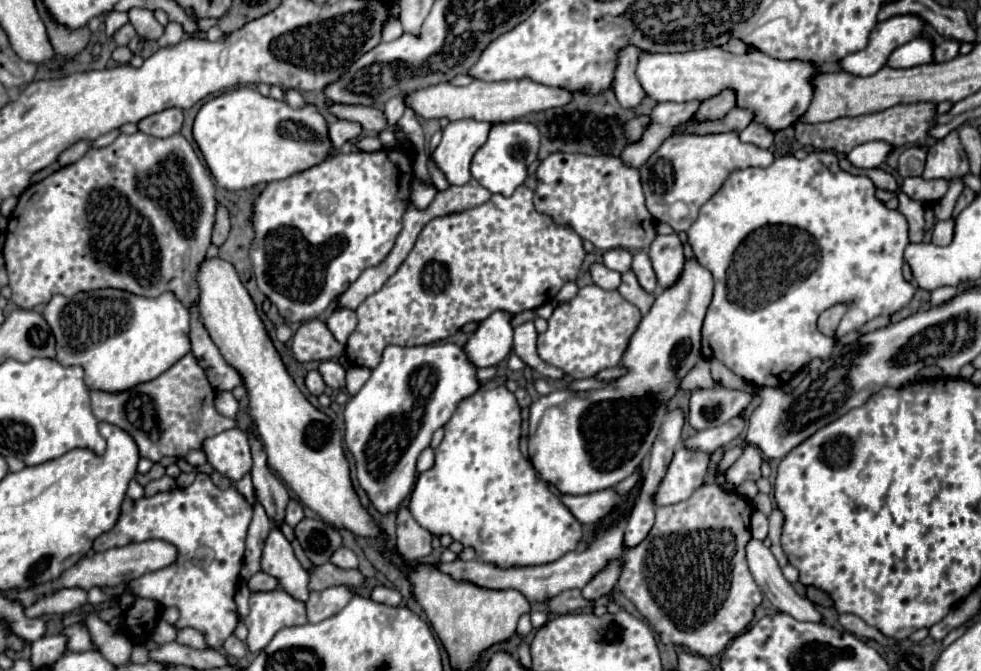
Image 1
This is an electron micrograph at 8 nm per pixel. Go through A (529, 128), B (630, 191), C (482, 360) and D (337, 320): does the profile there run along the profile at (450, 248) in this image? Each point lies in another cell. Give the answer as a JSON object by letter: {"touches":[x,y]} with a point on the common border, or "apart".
{"A":{"touches":[512,192]},"B":{"touches":[554,219]},"C":{"touches":[497,311]},"D":{"touches":[354,328]}}

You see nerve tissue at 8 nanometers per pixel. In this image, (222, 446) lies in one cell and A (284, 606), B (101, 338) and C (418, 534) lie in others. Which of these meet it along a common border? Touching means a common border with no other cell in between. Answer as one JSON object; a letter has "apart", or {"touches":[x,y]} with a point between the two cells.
{"A":"apart","B":"apart","C":"apart"}

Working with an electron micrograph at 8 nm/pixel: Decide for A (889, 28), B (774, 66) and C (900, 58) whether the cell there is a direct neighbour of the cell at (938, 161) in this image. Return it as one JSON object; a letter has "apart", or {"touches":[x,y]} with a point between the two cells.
{"A":"apart","B":"apart","C":"apart"}

